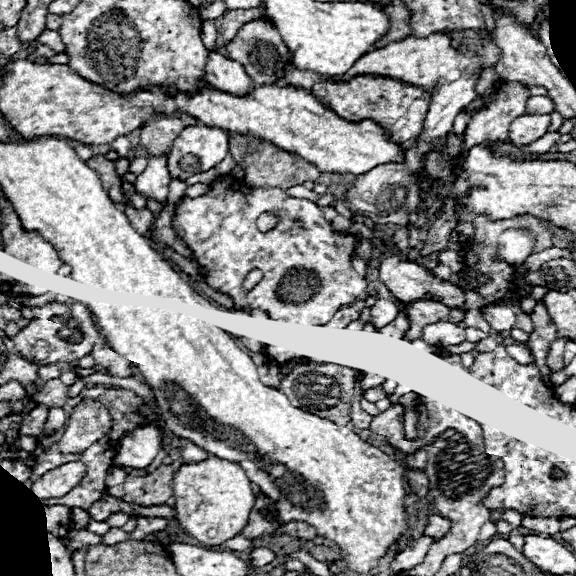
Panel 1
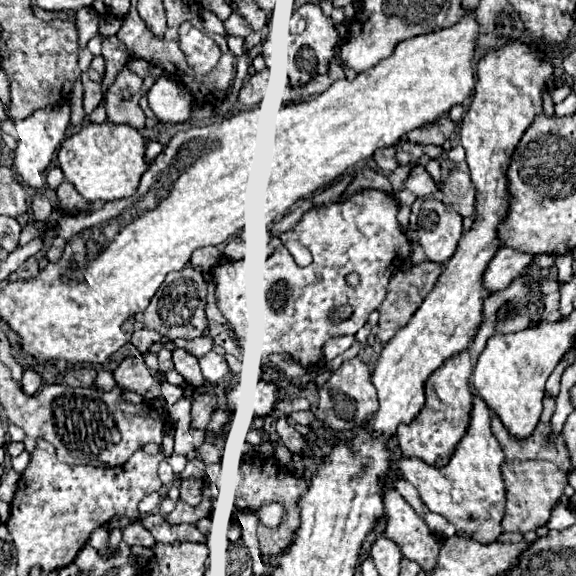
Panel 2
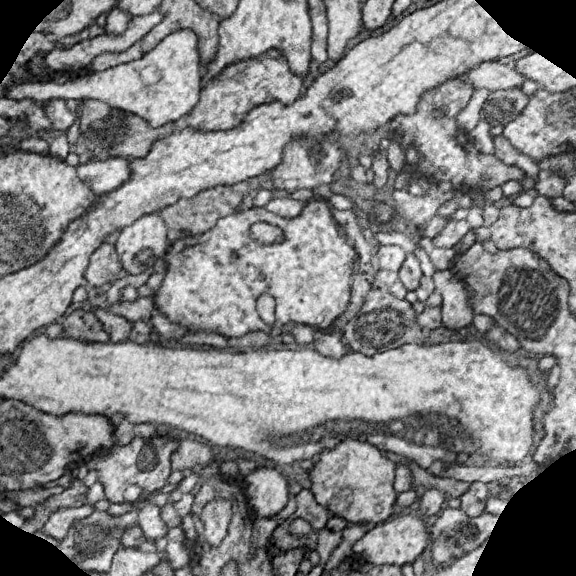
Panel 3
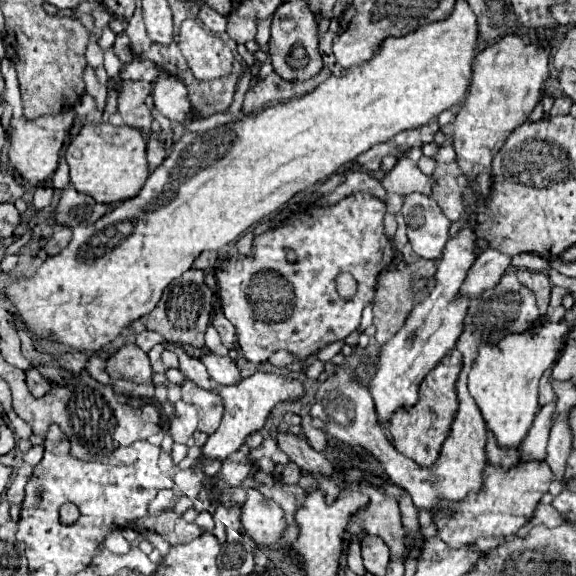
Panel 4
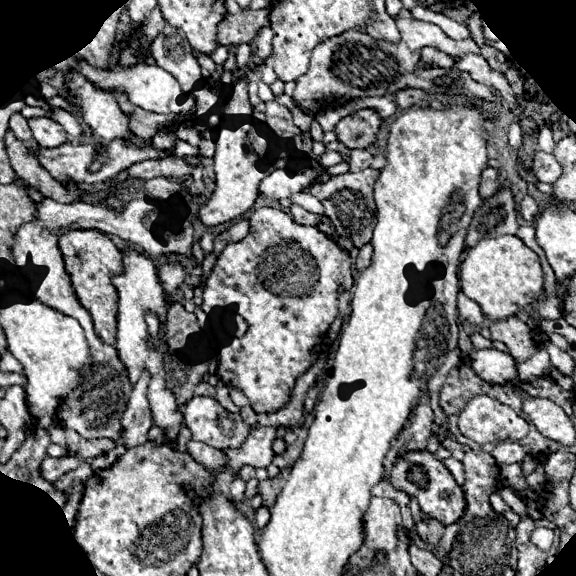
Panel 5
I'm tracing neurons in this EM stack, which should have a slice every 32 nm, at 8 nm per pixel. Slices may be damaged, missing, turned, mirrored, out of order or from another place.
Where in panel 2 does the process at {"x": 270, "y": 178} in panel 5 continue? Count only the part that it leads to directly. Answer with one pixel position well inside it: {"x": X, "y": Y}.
{"x": 213, "y": 367}

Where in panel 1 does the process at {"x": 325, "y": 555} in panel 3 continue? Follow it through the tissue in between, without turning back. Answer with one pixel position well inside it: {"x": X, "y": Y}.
{"x": 147, "y": 525}

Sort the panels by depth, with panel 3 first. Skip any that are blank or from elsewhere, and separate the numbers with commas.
3, 2, 1, 4, 5

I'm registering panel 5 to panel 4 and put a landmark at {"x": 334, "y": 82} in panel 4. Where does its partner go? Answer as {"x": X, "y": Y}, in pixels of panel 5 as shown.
{"x": 372, "y": 478}

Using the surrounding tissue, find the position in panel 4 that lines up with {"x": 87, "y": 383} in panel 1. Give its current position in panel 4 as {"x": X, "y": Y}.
{"x": 244, "y": 63}

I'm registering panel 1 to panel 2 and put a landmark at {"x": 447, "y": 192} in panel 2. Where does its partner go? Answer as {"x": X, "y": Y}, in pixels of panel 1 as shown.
{"x": 160, "y": 149}

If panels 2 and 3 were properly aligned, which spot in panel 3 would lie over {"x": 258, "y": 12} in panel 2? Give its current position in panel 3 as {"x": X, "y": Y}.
{"x": 145, "y": 516}

